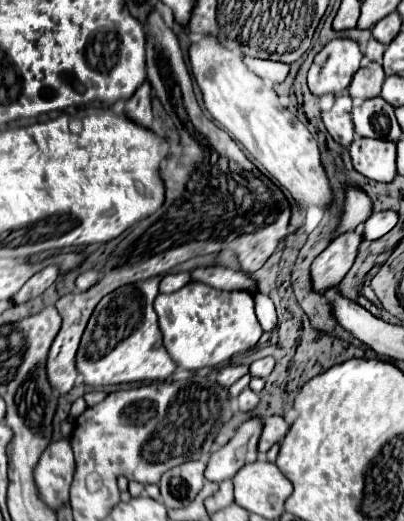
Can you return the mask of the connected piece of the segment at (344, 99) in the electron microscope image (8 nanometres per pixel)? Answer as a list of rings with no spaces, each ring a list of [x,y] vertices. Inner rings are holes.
[[[341,94],[329,112],[323,112],[323,124],[335,142],[349,148],[355,132],[351,124],[351,98],[347,94]]]

